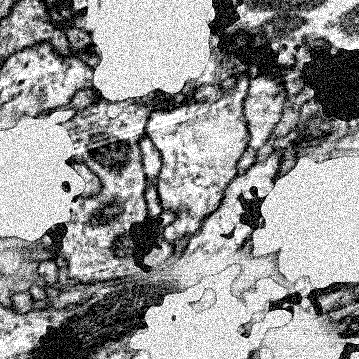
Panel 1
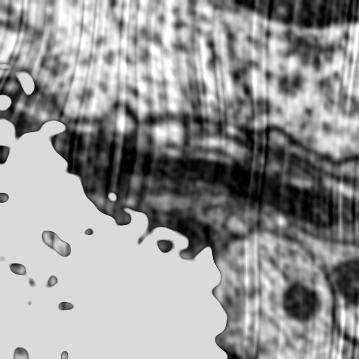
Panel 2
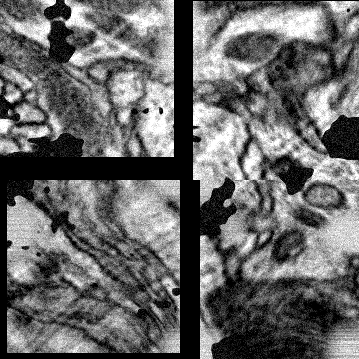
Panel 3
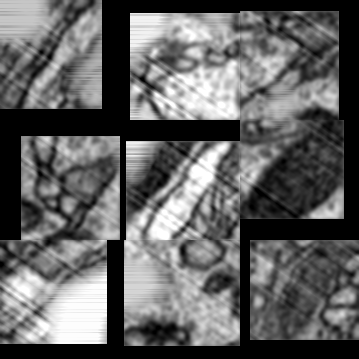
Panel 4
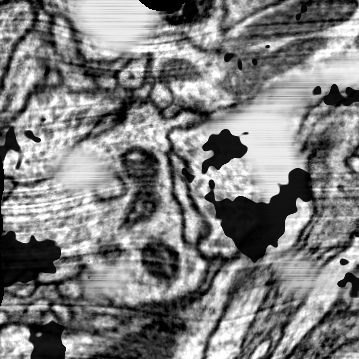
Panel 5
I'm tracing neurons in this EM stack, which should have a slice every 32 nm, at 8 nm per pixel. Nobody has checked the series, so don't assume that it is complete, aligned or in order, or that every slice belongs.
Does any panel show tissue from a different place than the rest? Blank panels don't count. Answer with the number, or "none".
2

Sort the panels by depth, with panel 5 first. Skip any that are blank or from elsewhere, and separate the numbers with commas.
5, 1, 3, 4

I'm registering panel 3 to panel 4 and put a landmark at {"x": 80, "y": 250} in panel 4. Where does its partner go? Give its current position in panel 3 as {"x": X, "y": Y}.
{"x": 55, "y": 307}

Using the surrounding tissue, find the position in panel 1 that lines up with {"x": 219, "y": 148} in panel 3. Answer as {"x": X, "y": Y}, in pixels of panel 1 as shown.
{"x": 178, "y": 148}

